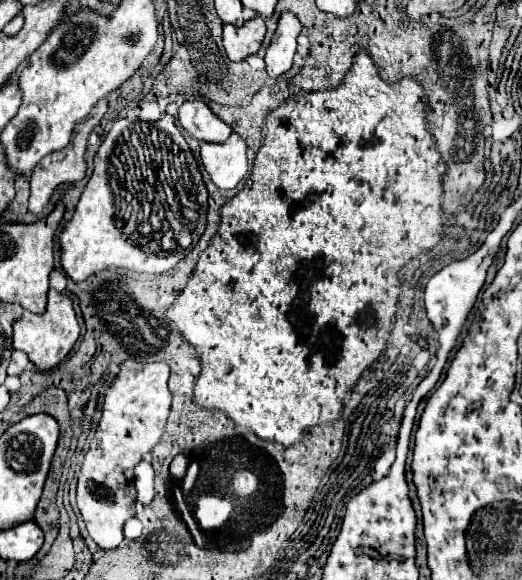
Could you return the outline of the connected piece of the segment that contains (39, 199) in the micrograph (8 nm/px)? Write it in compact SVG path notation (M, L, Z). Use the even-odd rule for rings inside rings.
M91 115L87 117L85 121L77 123L75 129L73 129L73 137L71 137L71 143L61 149L61 151L53 151L51 155L47 155L45 159L41 159L37 163L37 167L31 171L31 195L29 195L29 211L31 213L41 213L43 207L47 205L53 189L61 183L67 183L67 181L81 181L87 173L87 163L85 163L85 149L87 149L87 137L89 133L93 131L93 127L97 125L97 119Z

